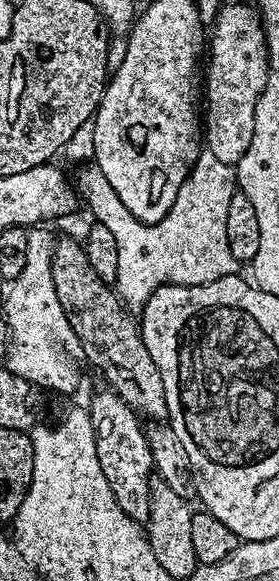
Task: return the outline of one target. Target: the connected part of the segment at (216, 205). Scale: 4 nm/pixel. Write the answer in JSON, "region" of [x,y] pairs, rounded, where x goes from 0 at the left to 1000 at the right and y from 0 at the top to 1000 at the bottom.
{"region":[[[742,258],[720,260],[713,275],[695,279],[681,301],[638,327],[624,355],[577,375],[570,386],[513,386],[509,380],[484,379],[466,361],[437,355],[437,341],[409,334],[409,320],[380,313],[380,299],[366,299],[344,281],[315,279],[290,289],[301,291],[265,303],[283,336],[297,349],[301,344],[315,349],[333,372],[326,377],[348,386],[380,389],[380,396],[409,403],[409,417],[423,417],[423,472],[409,496],[462,532],[513,532],[538,506],[552,506],[552,499],[566,499],[584,489],[710,492],[738,485],[767,485],[799,475],[828,475],[849,466],[853,451],[839,437],[824,437],[824,423],[803,415],[803,370],[810,361],[824,361],[824,341],[853,327],[835,284],[781,279],[767,265],[753,265]]]}

